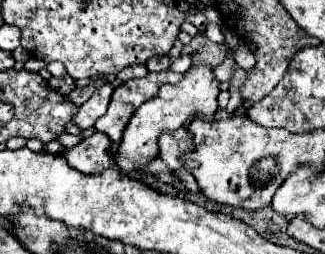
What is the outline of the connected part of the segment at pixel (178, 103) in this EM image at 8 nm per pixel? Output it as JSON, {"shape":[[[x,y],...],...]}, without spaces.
{"shape":[[[196,64],[184,74],[184,78],[178,84],[162,86],[156,100],[144,102],[130,118],[130,122],[124,130],[118,158],[116,158],[118,168],[126,174],[134,168],[142,168],[152,158],[156,158],[158,156],[158,142],[156,140],[158,140],[160,132],[178,130],[180,126],[184,126],[184,122],[188,118],[214,116],[218,110],[218,100],[216,100],[218,94],[220,94],[220,82],[214,78],[214,68],[210,64]]]}

